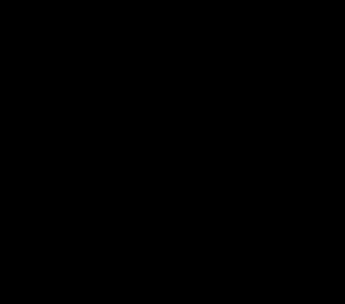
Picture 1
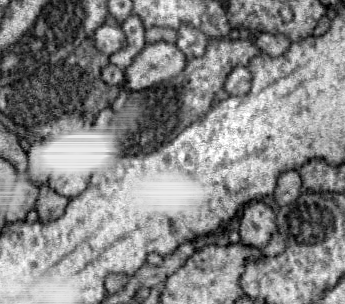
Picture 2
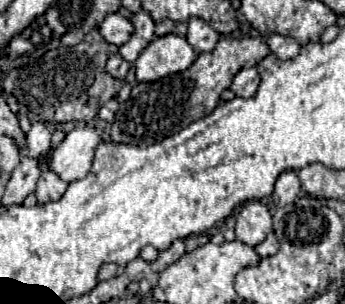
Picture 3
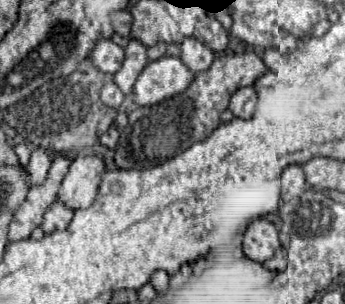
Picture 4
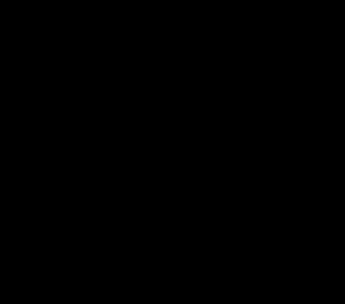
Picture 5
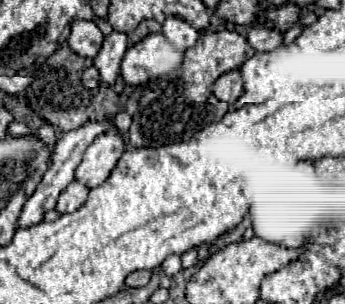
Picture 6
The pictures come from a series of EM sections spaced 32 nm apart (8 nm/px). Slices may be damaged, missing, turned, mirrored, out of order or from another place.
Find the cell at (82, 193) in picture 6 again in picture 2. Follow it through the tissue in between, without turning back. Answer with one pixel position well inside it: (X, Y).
(50, 206)

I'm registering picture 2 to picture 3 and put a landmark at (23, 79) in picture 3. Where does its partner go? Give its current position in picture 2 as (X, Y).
(17, 96)

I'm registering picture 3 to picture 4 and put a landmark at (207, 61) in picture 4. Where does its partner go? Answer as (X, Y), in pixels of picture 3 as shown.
(212, 40)

